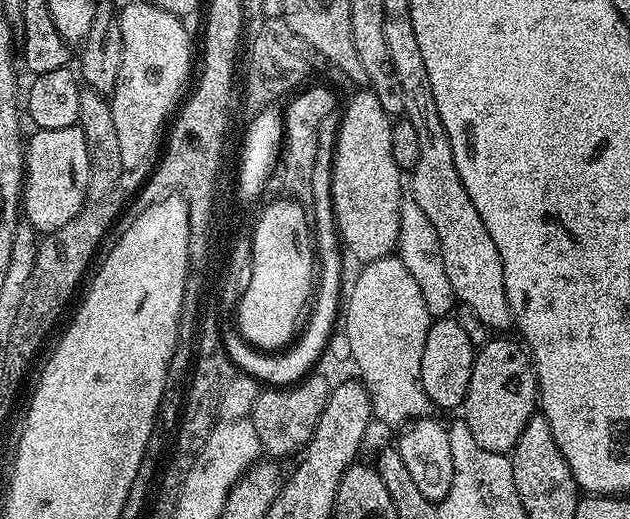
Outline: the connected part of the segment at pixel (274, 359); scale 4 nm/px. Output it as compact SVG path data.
M334 111L321 120L319 138L316 142L315 165L309 171L312 175L309 193L315 209L312 222L312 244L316 250L316 269L320 274L320 280L317 282L316 296L313 298L312 308L309 310L308 320L305 322L305 325L307 324L306 330L304 330L304 325L300 333L300 339L295 340L285 351L263 351L251 345L242 336L233 320L223 320L220 325L222 342L228 351L228 355L234 360L235 366L245 376L253 377L255 381L265 383L270 387L290 387L307 376L315 368L318 358L322 356L322 350L327 348L328 342L331 340L331 338L329 339L330 332L334 329L334 320L337 317L339 320L340 317L340 297L338 301L338 292L342 289L342 257L344 258L344 249L340 244L338 224L334 221L334 200L332 199L332 187L330 186L330 176L334 174L334 148L338 142L339 120L339 114Z

